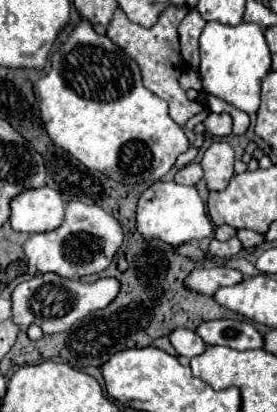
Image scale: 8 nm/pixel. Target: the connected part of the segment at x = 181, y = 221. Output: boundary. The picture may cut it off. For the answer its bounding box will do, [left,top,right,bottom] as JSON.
[137,181,213,247]

